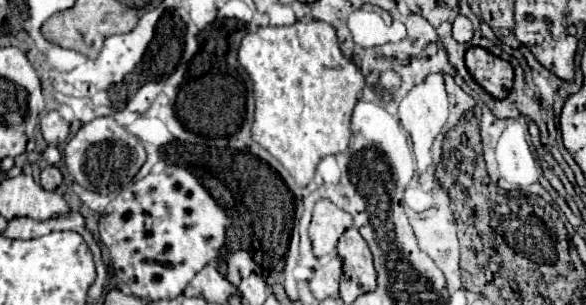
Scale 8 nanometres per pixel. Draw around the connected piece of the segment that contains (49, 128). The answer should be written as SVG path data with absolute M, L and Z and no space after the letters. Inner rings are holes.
M47 111L41 117L41 133L47 143L61 145L69 135L69 123L63 121L63 117L57 111Z

